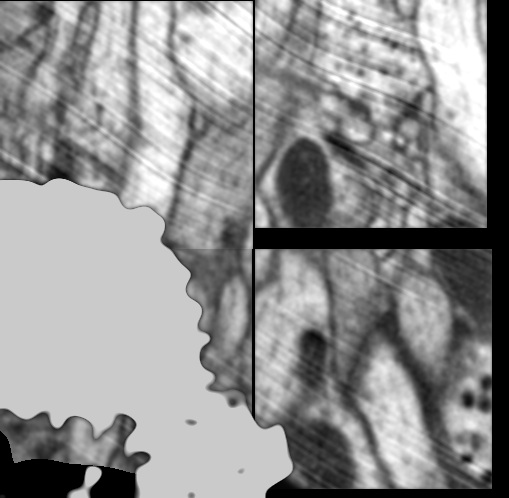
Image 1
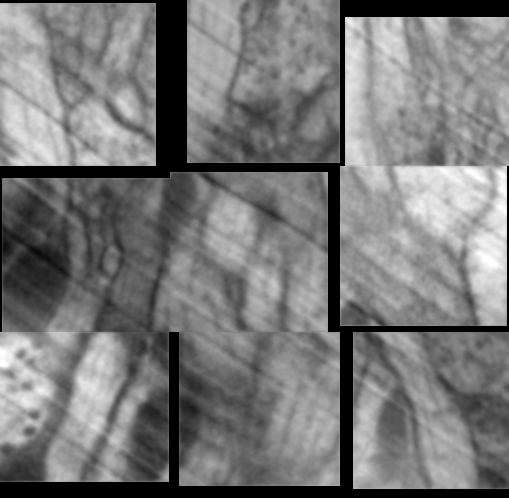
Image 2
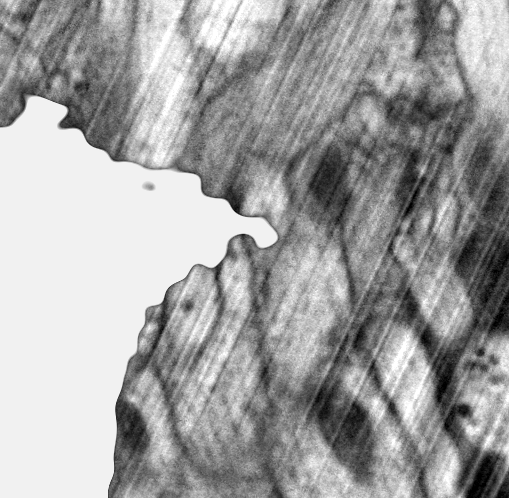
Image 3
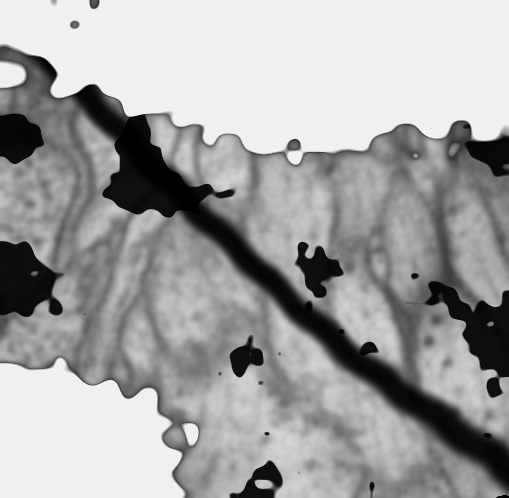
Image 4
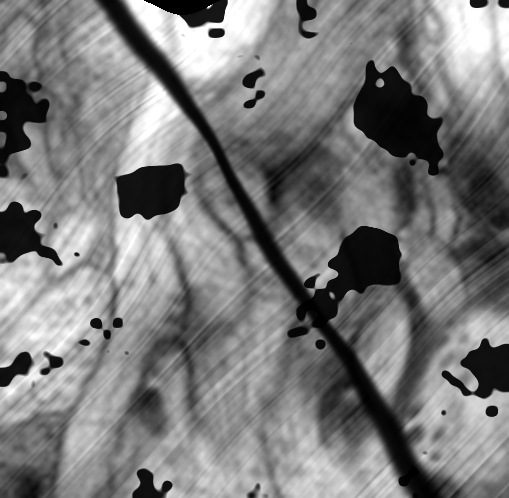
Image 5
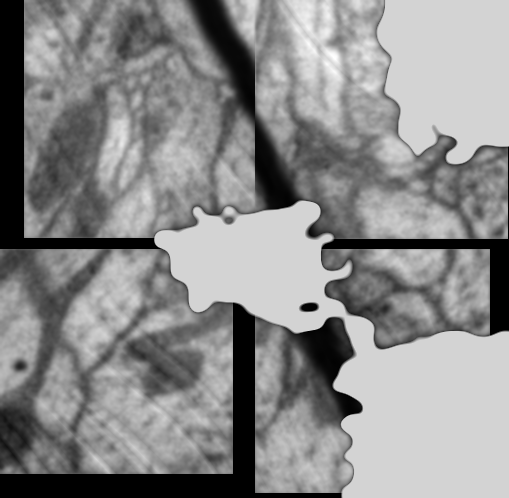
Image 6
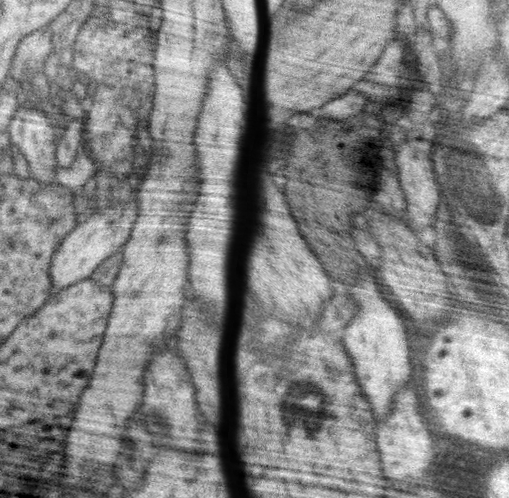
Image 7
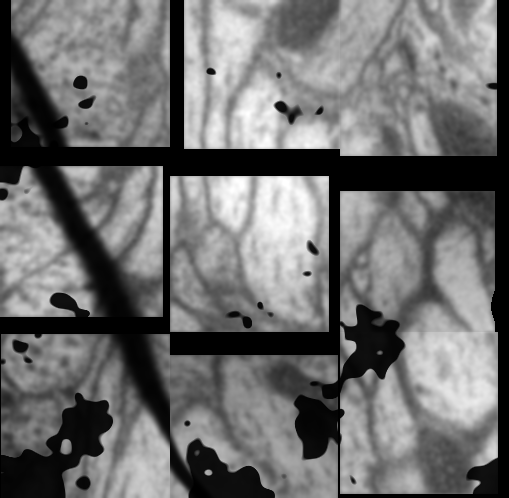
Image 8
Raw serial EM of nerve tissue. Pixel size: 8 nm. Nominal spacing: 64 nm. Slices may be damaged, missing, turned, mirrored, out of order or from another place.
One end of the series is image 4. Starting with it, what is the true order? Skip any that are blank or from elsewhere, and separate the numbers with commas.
4, 8, 6, 7, 5, 3, 2, 1

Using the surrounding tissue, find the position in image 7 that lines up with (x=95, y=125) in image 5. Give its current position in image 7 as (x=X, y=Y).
(x=112, y=135)

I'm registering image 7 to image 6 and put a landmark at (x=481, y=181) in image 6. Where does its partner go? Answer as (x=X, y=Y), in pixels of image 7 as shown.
(x=59, y=201)

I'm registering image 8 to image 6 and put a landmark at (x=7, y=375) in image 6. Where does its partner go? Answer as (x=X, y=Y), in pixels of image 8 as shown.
(x=442, y=404)

